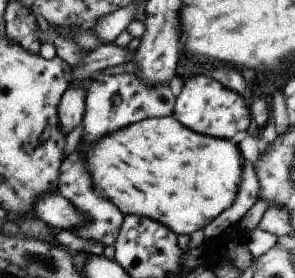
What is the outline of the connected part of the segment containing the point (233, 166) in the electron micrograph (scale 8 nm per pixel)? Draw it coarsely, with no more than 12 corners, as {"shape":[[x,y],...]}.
{"shape":[[175,116],[85,153],[126,216],[204,230],[238,198],[238,144]]}

